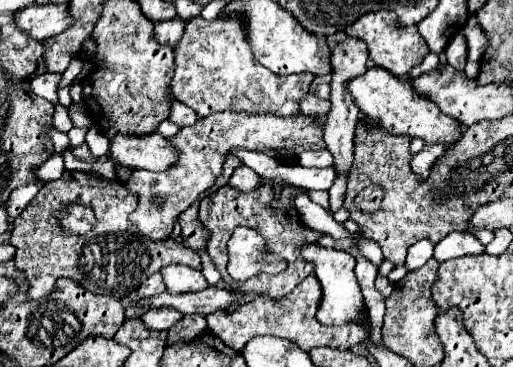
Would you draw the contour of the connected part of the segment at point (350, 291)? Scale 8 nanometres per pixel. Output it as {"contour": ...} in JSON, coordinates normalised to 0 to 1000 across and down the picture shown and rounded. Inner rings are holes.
{"contour":[[[616,665],[589,670],[589,698],[612,719],[612,730],[616,730],[612,747],[616,747],[624,785],[628,785],[628,828],[620,834],[620,850],[616,850],[620,877],[628,888],[667,888],[667,883],[694,877],[721,905],[725,888],[721,888],[717,839],[710,828],[702,774],[698,774],[694,747],[690,747],[694,708],[674,687],[655,687],[647,676],[628,676],[628,670],[616,670]]]}

